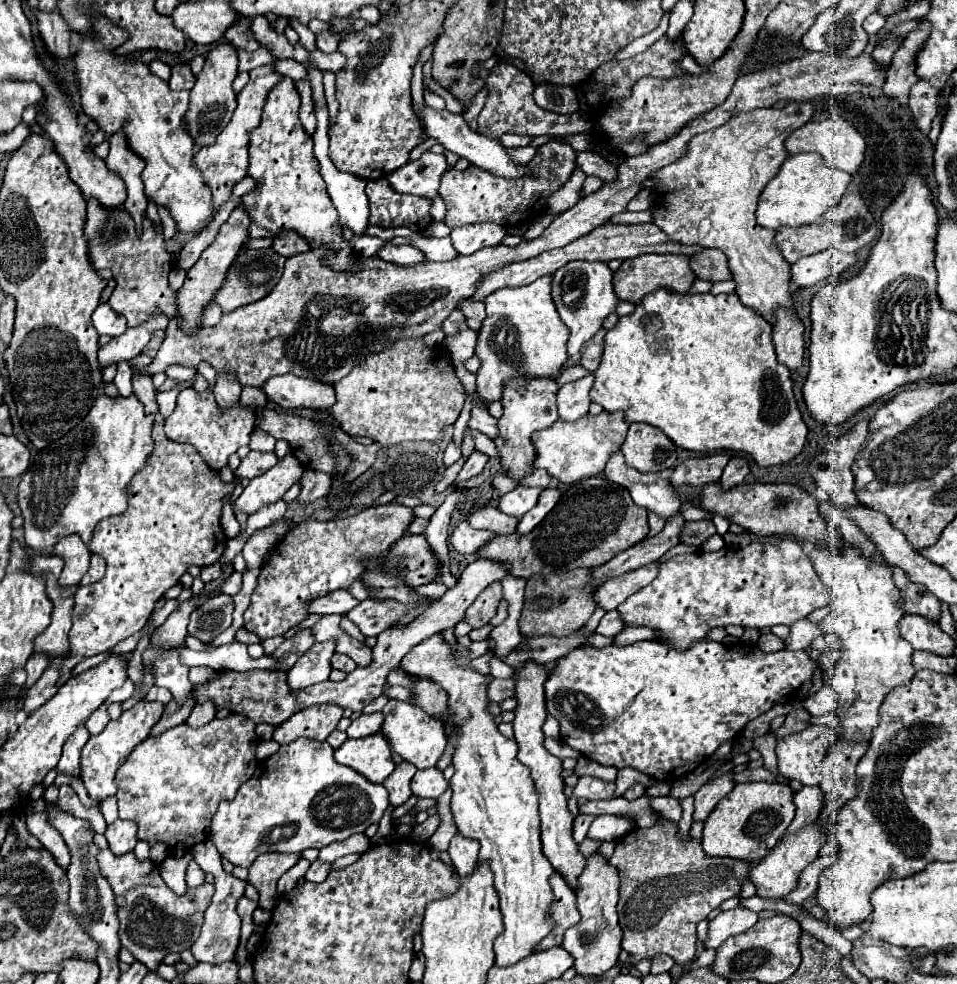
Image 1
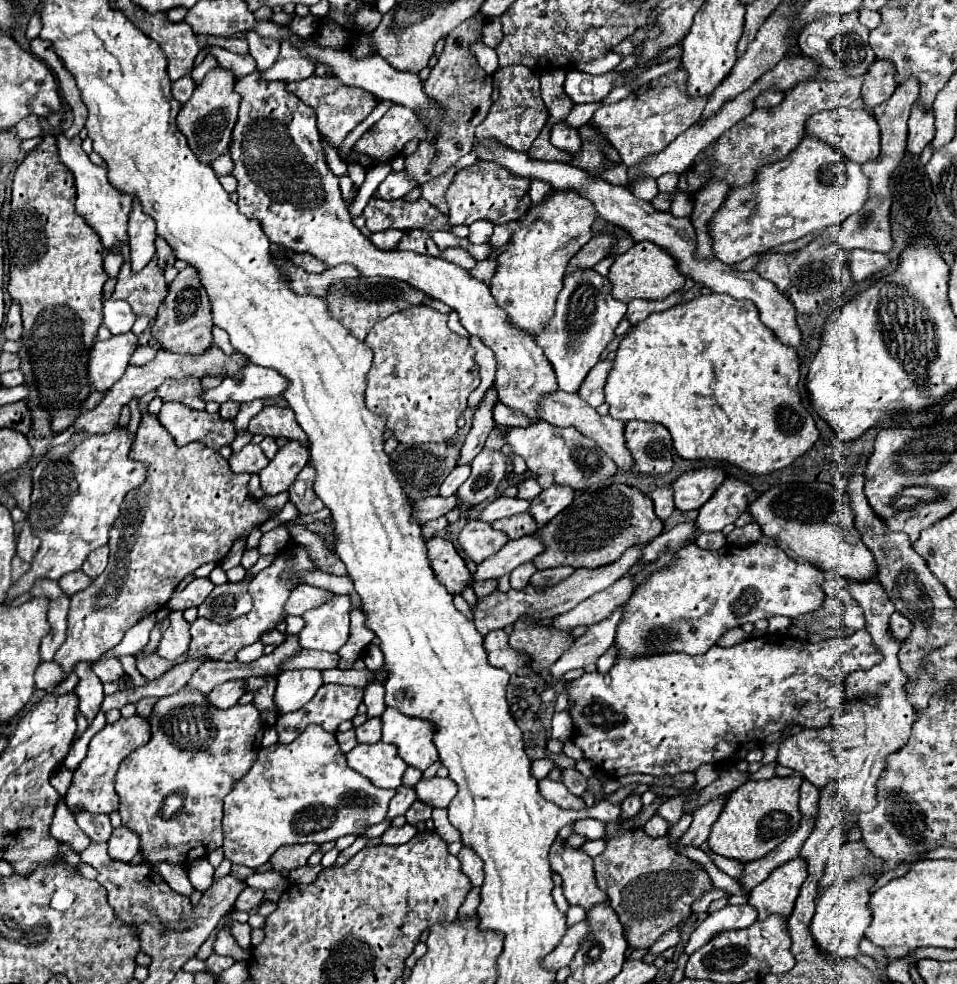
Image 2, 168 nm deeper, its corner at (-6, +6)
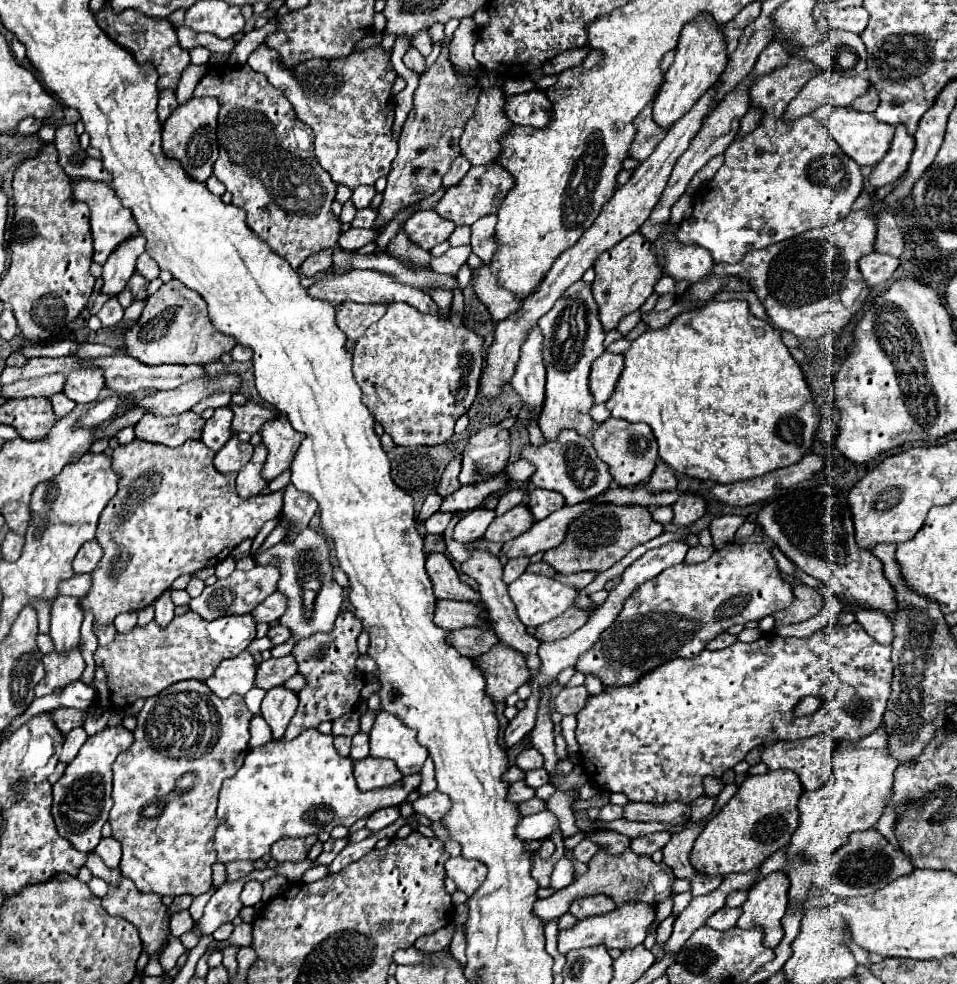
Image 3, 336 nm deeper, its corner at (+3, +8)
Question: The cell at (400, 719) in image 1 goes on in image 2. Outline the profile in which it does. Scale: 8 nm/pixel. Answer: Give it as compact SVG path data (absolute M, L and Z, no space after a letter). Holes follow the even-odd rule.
M386 707L382 713L382 725L382 741L394 743L398 755L408 765L424 771L438 761L438 751L434 749L434 725L430 725L430 721L406 717L404 713L398 713L398 709Z

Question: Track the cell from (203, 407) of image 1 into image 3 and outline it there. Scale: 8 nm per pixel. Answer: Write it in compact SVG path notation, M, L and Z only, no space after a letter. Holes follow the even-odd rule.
M193 411L173 415L173 417L155 417L143 415L135 425L135 437L147 443L159 443L167 447L179 447L187 439L199 439L205 419Z

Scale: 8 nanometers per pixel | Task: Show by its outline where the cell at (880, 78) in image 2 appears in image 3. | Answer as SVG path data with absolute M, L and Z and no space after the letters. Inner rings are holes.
M871 85L871 87L869 87L869 93L863 95L863 97L859 97L859 99L855 99L855 101L851 103L851 107L853 107L855 111L873 113L873 111L877 109L877 103L879 103L879 99L877 99L877 91L875 91L873 85Z

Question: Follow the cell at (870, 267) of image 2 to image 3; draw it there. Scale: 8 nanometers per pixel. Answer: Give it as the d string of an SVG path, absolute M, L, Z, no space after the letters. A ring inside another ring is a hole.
M873 253L859 261L859 269L869 285L881 285L893 277L899 263L901 261L897 257L891 257L885 253Z

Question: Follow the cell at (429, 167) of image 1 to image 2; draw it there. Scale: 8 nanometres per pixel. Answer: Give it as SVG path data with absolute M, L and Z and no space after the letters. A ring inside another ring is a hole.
M402 169L402 171L390 171L390 175L376 189L376 195L382 199L400 199L412 189L414 181L410 181L410 177L406 177L406 169Z

